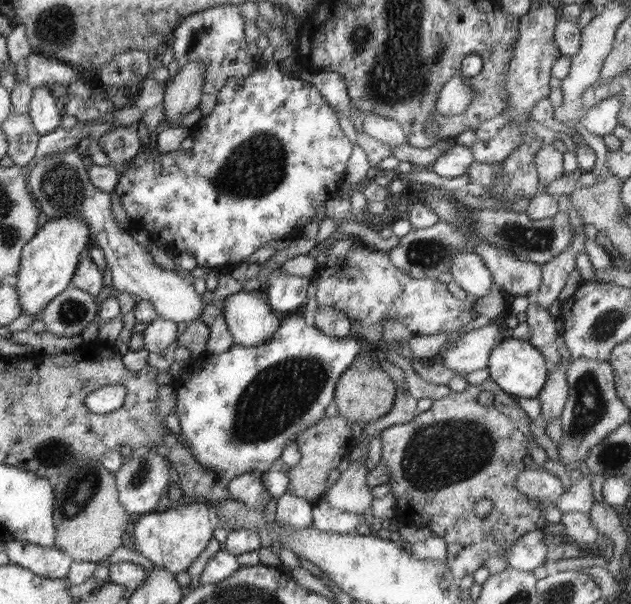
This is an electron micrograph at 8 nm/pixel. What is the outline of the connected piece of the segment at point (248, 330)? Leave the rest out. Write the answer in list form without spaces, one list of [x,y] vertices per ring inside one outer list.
[[[257,290],[240,291],[223,298],[223,317],[235,343],[253,348],[275,334],[282,316]]]

